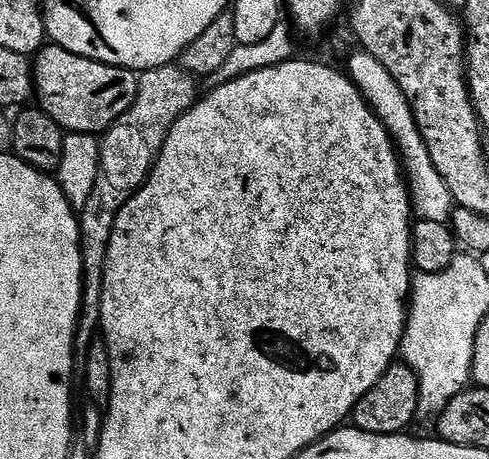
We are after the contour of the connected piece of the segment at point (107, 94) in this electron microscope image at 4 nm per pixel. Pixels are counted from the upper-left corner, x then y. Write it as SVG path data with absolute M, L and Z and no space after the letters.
M54 44L44 45L33 62L38 105L64 132L102 135L135 103L139 74L89 60Z

